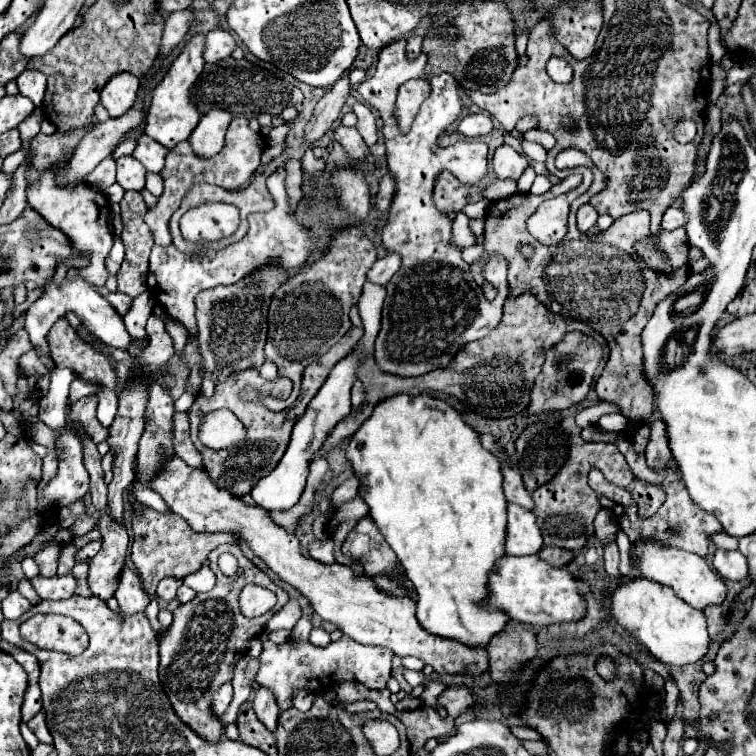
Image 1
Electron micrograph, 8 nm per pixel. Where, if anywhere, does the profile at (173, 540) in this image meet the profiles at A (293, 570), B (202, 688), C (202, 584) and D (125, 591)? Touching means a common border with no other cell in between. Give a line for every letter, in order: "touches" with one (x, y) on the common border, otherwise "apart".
A: touches (203, 532)
B: touches (227, 542)
C: touches (193, 572)
D: touches (141, 584)

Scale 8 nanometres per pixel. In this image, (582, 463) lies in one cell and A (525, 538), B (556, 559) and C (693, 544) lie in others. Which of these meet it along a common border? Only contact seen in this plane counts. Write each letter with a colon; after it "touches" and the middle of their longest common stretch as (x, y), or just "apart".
A: touches (538, 527)
B: touches (561, 547)
C: touches (626, 487)

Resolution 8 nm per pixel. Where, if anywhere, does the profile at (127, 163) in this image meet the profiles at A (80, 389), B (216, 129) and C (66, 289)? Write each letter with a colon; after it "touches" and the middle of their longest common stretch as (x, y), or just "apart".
A: apart
B: apart
C: apart

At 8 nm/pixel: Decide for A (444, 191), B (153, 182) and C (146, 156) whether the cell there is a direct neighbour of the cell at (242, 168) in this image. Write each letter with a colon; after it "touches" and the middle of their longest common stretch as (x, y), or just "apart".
A: apart
B: touches (163, 183)
C: touches (164, 161)

